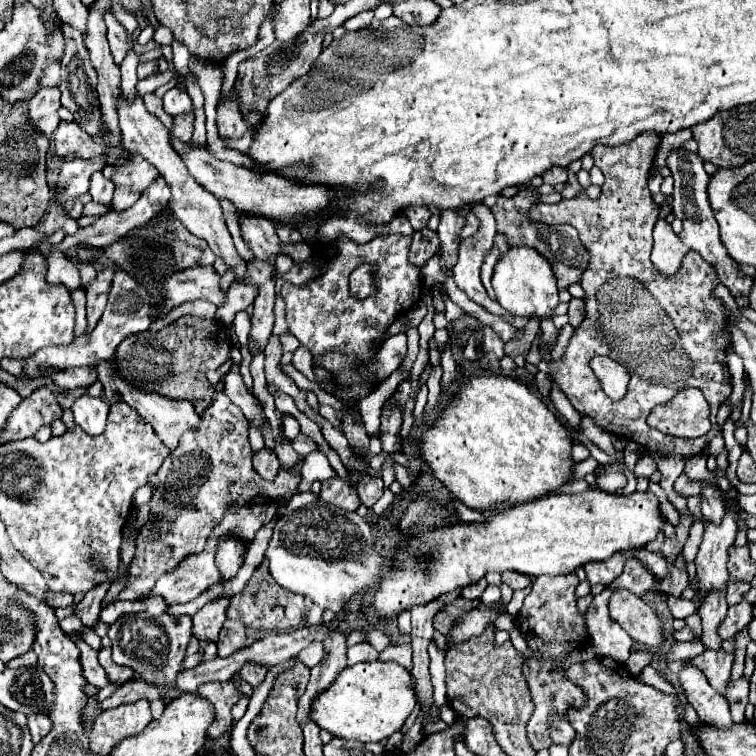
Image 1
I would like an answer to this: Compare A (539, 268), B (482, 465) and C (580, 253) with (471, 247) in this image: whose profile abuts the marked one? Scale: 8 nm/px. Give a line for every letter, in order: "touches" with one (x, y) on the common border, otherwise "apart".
A: touches (509, 312)
B: apart
C: touches (493, 218)

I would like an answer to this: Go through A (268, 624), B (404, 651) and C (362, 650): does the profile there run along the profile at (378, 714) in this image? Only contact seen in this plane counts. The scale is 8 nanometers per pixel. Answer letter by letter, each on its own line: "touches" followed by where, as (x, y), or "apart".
A: apart
B: touches (396, 662)
C: touches (362, 662)

